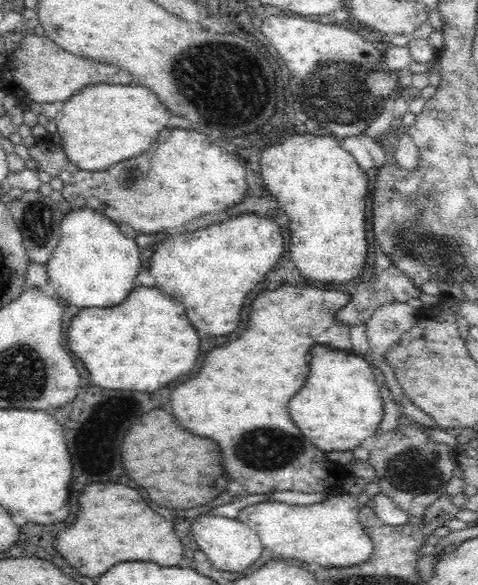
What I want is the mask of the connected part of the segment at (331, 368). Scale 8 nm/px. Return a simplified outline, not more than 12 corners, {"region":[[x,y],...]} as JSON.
{"region":[[323,344],[289,410],[327,453],[377,435],[366,360]]}

